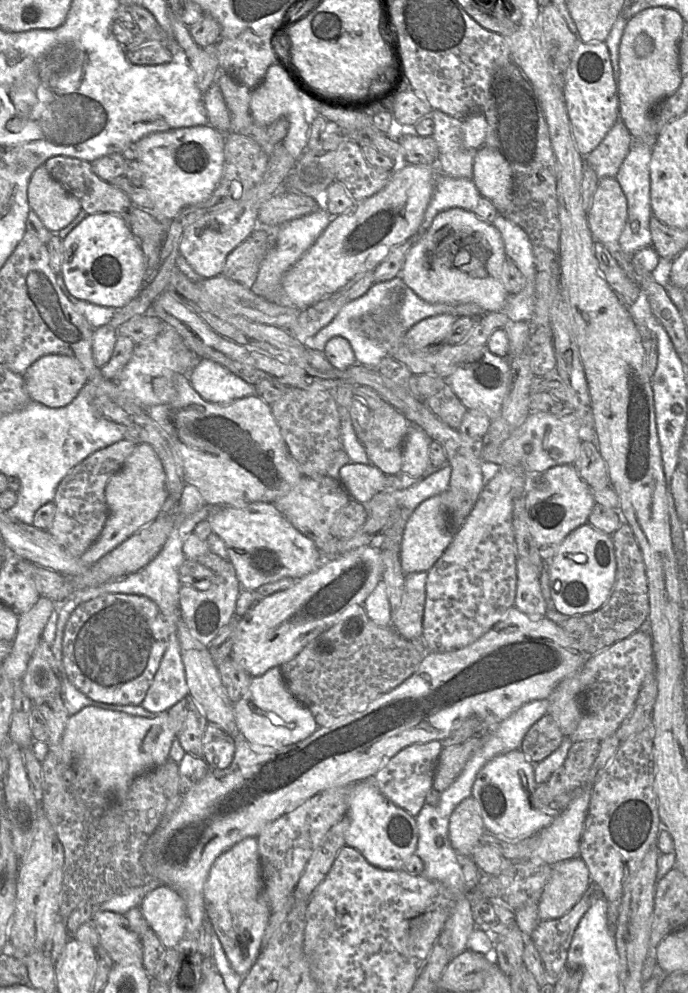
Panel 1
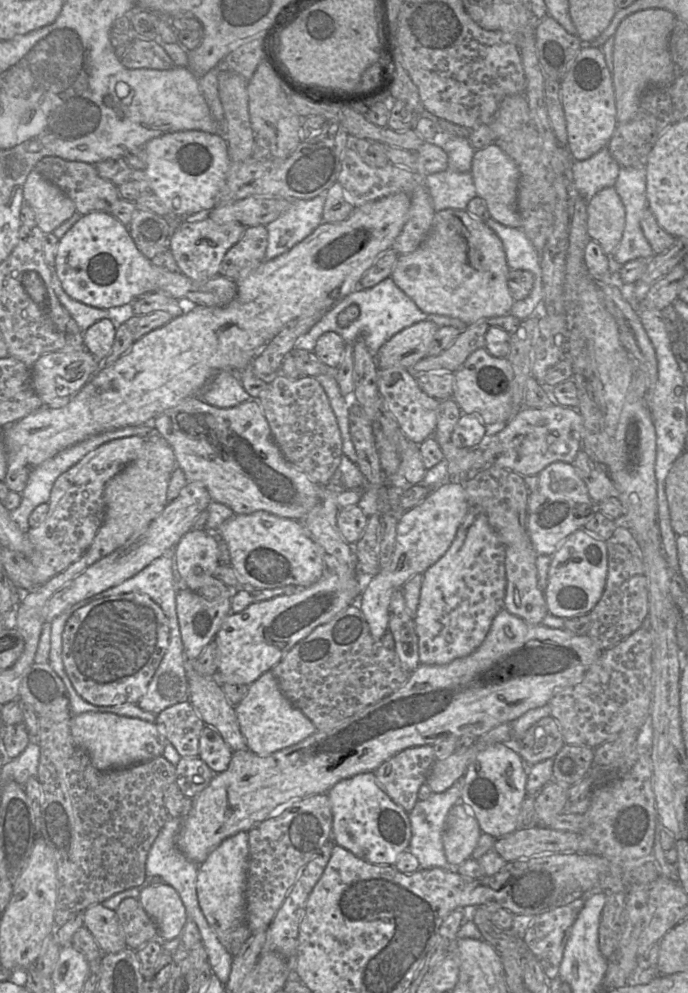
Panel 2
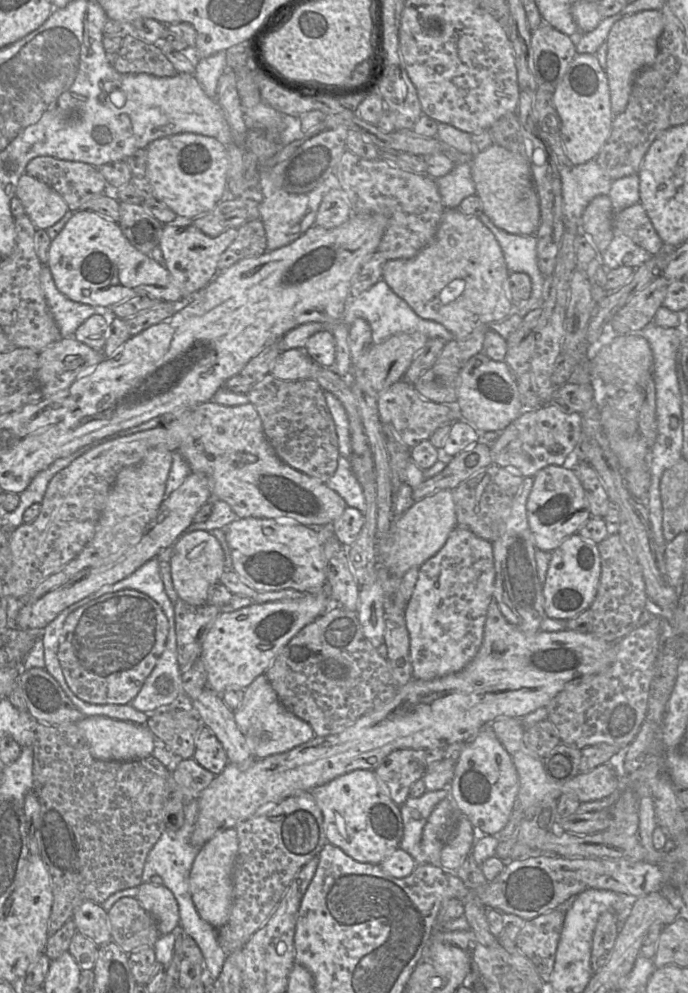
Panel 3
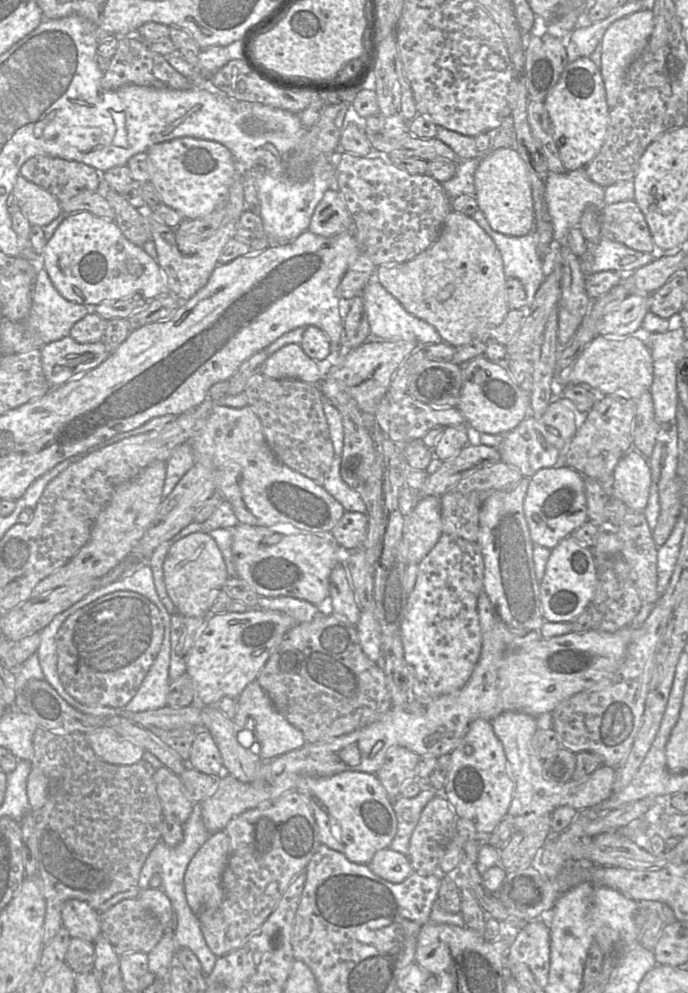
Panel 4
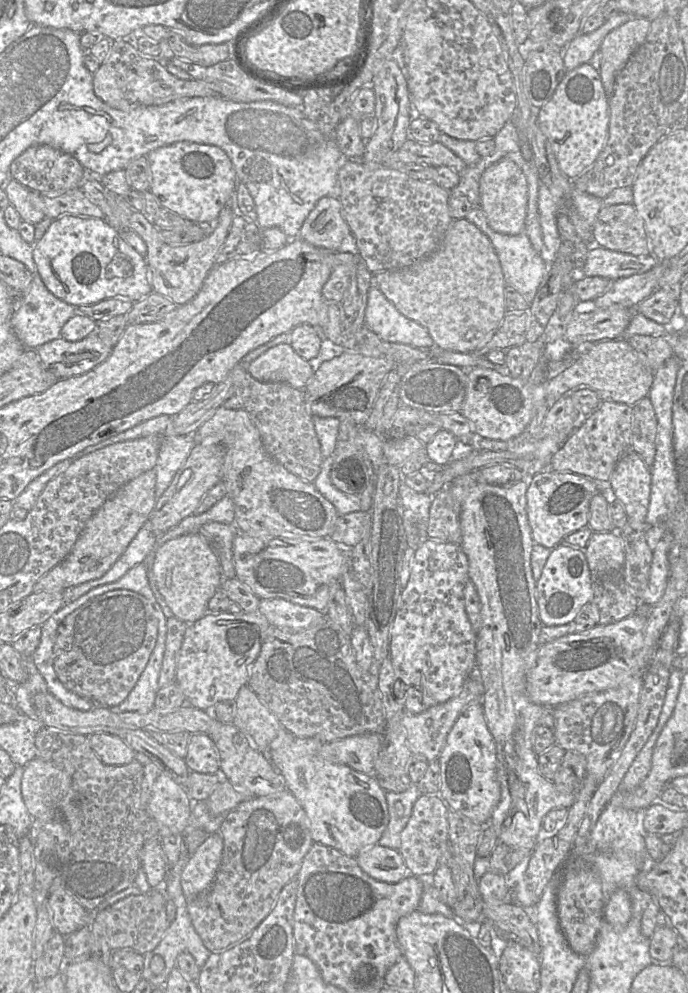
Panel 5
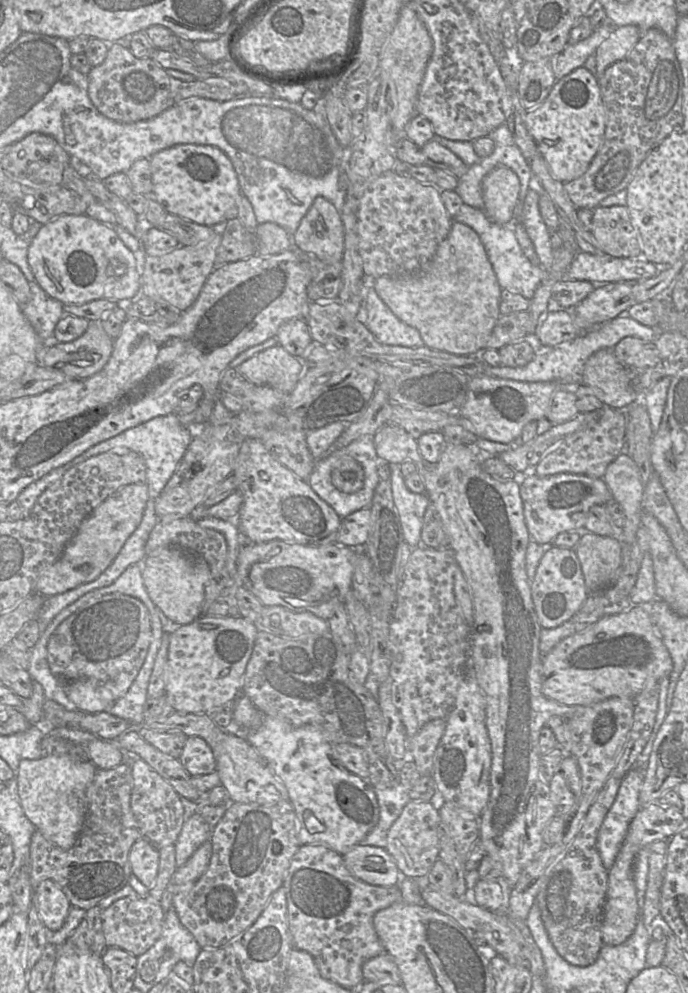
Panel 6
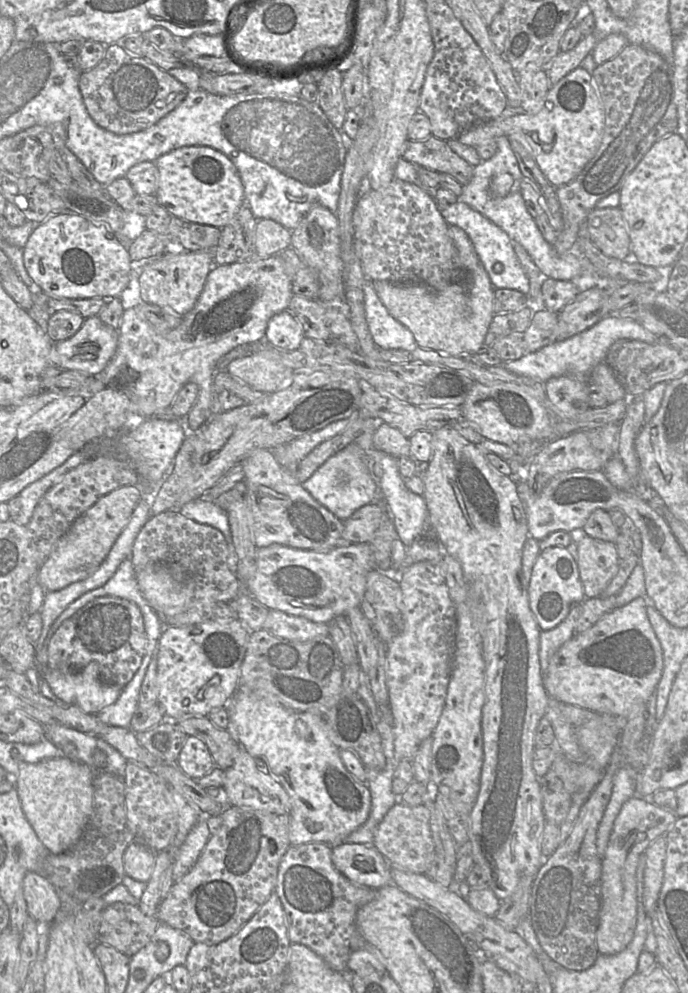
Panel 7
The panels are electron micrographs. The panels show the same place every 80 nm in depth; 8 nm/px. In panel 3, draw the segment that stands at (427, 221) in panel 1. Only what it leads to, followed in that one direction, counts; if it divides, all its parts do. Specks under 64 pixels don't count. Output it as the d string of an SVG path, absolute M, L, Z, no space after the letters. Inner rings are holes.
M470 160L457 163L448 174L435 181L445 209L458 209L464 198L476 195Z

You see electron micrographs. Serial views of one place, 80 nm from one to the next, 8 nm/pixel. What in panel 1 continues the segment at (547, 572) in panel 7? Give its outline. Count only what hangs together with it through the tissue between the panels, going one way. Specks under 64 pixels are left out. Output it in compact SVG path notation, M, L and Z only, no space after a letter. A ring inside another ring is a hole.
M589 523L570 532L558 545L554 556L544 560L549 566L552 607L566 617L576 617L599 609L608 599L616 577L616 558L611 535Z

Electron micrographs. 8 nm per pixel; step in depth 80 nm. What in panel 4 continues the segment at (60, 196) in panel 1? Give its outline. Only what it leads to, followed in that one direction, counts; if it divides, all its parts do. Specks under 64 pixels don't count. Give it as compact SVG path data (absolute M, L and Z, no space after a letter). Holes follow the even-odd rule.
M17 176L12 195L31 225L44 227L61 213L55 196L23 176Z

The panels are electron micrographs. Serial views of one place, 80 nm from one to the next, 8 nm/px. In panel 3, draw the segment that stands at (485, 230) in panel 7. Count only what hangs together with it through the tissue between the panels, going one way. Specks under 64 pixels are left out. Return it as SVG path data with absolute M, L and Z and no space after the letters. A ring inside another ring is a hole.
M483 212L479 220L493 233L498 241L509 273L523 272L530 276L532 292L530 298L514 306L520 316L524 317L538 307L543 298L544 275L538 266L536 235L519 235L508 233L493 224Z

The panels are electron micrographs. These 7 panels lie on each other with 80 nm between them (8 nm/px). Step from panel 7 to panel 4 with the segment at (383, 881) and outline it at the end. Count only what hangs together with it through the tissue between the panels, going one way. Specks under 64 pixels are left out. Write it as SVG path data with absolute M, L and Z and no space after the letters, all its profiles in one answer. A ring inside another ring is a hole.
M391 848L376 852L367 865L374 874L392 883L404 881L413 872L409 858Z

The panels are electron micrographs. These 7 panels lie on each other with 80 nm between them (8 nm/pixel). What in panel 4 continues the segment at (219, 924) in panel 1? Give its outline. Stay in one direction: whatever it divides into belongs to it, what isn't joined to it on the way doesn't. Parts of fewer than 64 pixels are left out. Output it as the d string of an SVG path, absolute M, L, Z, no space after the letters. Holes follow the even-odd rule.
M225 831L210 835L191 859L184 886L188 905L197 915L217 908L223 898L222 873L229 854L230 840Z

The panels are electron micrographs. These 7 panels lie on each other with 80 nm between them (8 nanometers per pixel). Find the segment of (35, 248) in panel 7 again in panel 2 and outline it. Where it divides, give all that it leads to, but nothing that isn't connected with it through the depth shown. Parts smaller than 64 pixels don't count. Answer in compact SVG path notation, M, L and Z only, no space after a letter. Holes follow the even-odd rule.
M93 211L82 215L59 239L55 271L65 292L74 300L100 309L118 308L132 303L136 298L152 292L164 292L181 300L188 299L200 306L224 306L237 295L237 281L217 275L207 281L197 282L181 272L172 272L155 265L144 256L133 241L128 227L105 211Z

